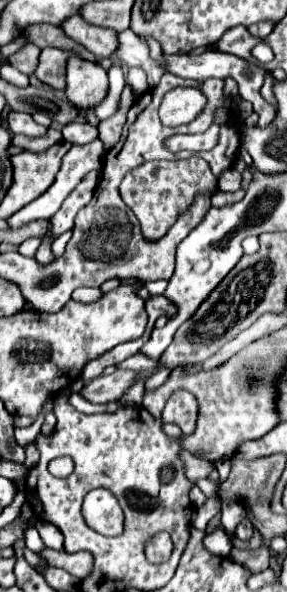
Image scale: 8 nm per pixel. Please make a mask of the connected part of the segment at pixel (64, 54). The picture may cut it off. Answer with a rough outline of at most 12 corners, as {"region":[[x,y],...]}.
{"region":[[44,49],[36,77],[64,89],[70,51]]}

